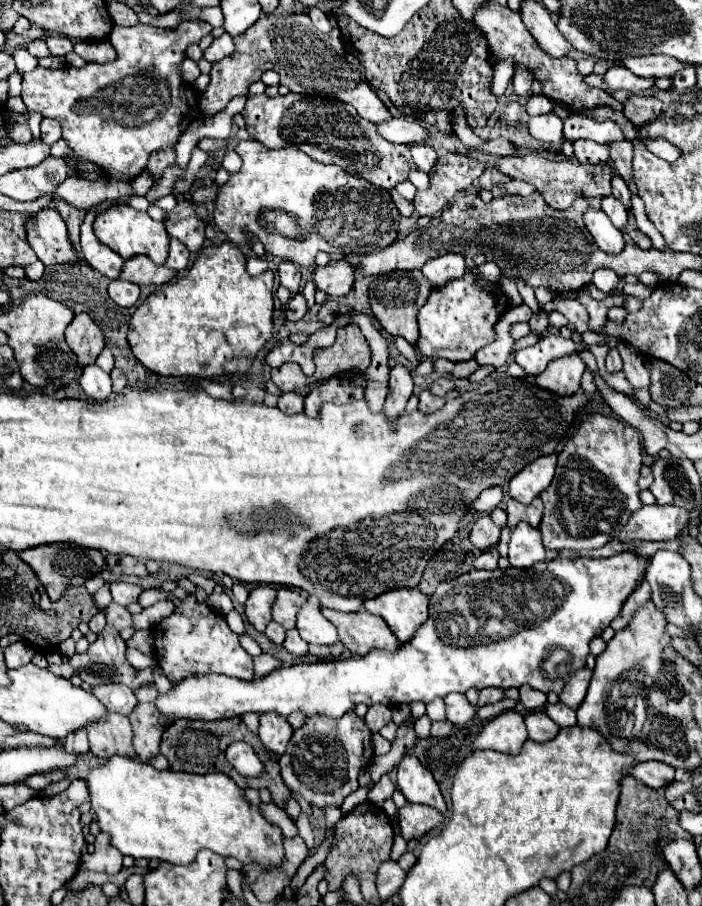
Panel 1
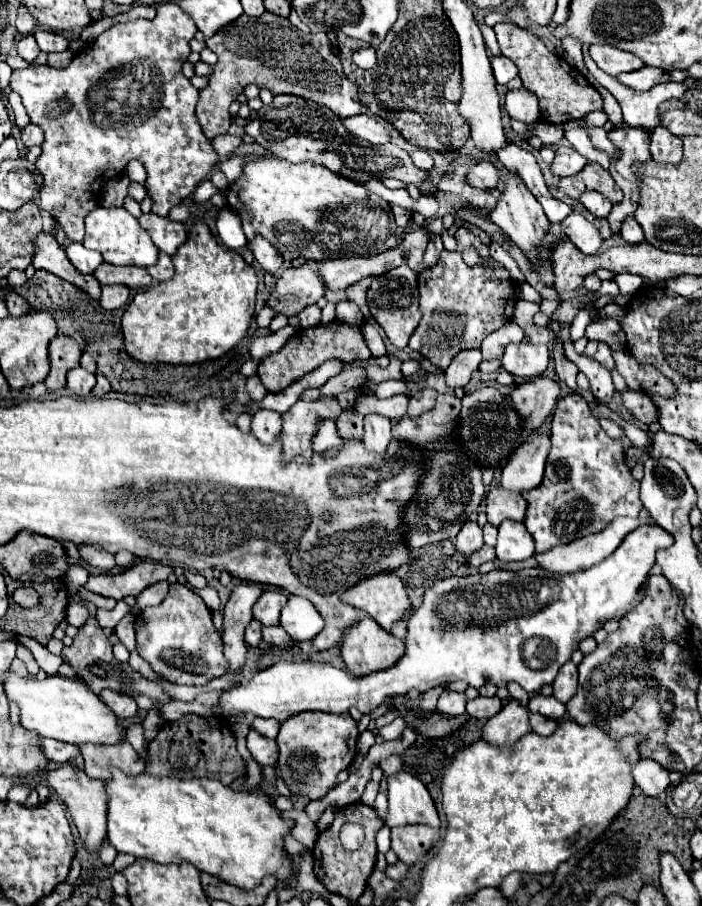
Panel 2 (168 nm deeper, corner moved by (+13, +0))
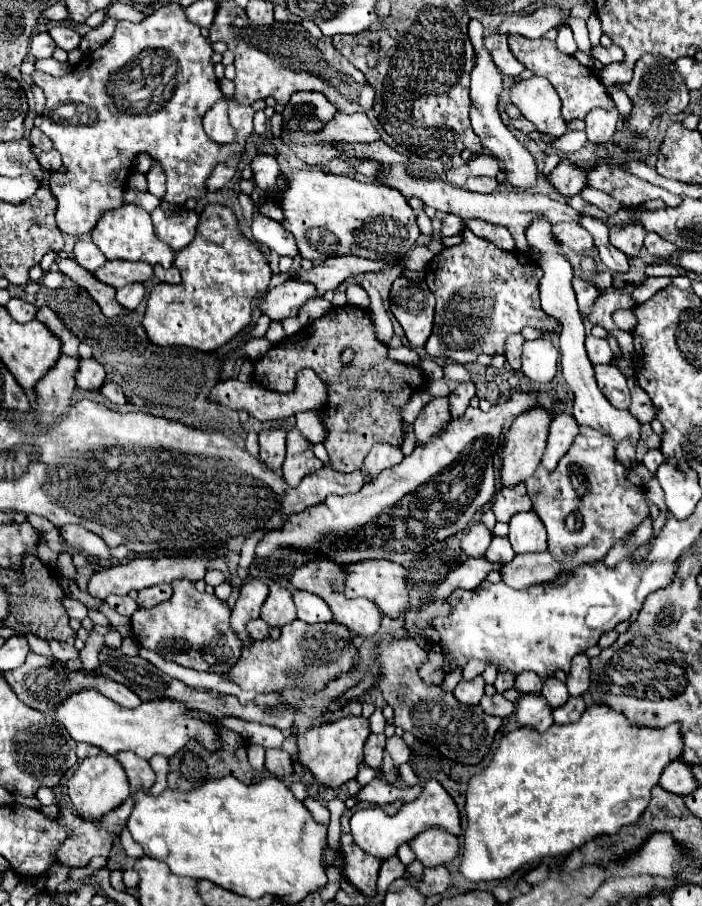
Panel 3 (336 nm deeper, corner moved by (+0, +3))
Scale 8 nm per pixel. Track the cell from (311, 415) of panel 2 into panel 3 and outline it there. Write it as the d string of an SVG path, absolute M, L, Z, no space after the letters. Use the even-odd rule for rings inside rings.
M296 426L290 428L286 444L286 460L282 464L282 474L286 482L290 486L298 486L300 480L316 468L312 462L320 462L314 456L314 444Z

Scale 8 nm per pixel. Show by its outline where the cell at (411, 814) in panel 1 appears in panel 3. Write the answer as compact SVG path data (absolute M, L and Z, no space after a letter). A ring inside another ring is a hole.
M428 828L412 838L410 848L424 866L440 866L450 862L458 852L458 838L442 828Z

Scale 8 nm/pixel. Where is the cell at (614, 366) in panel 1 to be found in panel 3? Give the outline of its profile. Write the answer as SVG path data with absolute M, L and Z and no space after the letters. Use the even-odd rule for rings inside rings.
M598 364L594 366L594 370L596 370L596 382L600 384L602 394L610 400L610 404L614 408L628 410L630 390L624 374L614 364Z

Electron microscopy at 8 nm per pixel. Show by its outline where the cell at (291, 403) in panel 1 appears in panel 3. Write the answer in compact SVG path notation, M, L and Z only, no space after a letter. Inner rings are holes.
M268 428L258 434L260 442L260 458L266 466L280 470L286 458L286 430L284 428Z

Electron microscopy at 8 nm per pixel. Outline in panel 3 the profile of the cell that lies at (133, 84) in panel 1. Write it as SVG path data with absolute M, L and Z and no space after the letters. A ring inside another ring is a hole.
M170 2L142 22L134 24L128 20L118 22L114 36L96 52L90 52L84 56L84 60L68 74L56 78L44 72L34 72L32 80L36 86L42 88L46 96L46 108L42 114L40 130L50 136L54 142L54 148L60 152L62 166L60 170L50 174L50 188L58 200L56 210L56 222L58 228L66 234L80 236L86 232L92 232L102 212L110 208L120 208L124 204L124 186L132 168L132 162L138 154L148 152L156 164L160 164L166 172L166 194L164 202L182 206L188 198L200 200L206 196L206 180L212 176L214 166L220 162L226 162L228 158L236 158L244 154L246 138L254 132L252 118L254 108L252 106L238 106L228 104L228 113L231 126L237 132L238 144L226 144L216 146L212 142L204 128L202 128L202 116L204 112L222 98L222 92L218 88L218 80L214 76L214 66L210 62L212 48L210 42L200 34L200 26L192 24L184 8L176 2ZM80 106L94 106L92 112L84 114L86 108ZM82 116L90 116L94 124L82 124Z

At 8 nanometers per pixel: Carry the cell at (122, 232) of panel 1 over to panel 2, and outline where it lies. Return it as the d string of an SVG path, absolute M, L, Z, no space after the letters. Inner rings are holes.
M97 207L95 211L91 211L85 219L85 239L83 245L87 249L99 251L103 255L105 263L111 265L137 265L137 267L149 267L157 263L157 255L159 249L151 243L151 237L147 235L145 229L139 227L137 219L121 209L105 209L105 207Z

